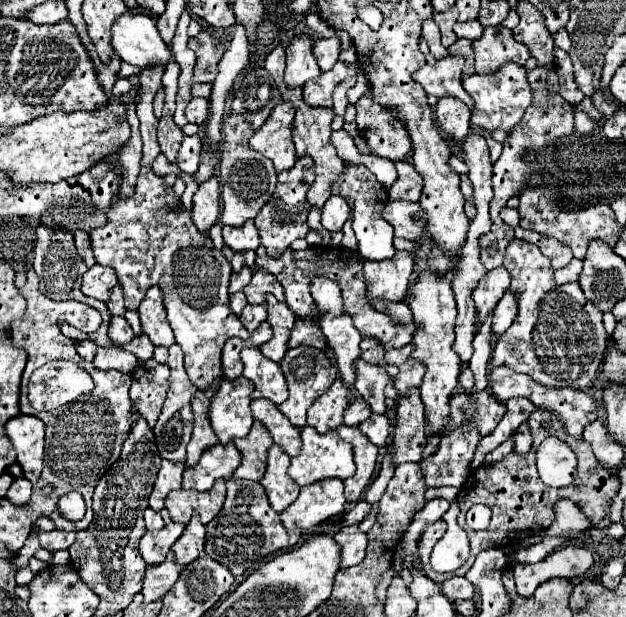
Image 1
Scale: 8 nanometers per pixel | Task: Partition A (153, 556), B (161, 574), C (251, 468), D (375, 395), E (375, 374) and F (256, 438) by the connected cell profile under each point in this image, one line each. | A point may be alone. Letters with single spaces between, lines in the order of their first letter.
A
B
C F
D E

